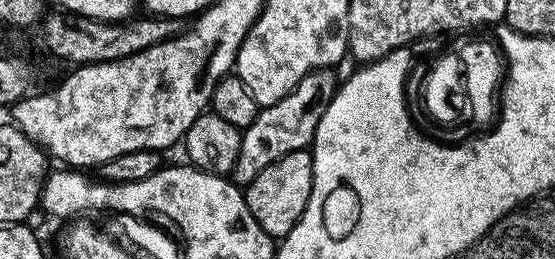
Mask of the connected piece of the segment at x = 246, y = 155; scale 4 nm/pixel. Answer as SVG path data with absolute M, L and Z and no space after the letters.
M331 68L314 70L312 74L303 77L301 84L297 84L293 92L281 96L277 104L260 109L254 124L242 131L241 152L237 156L237 164L233 171L236 183L252 182L257 172L261 172L261 168L269 168L273 160L281 160L281 156L289 156L289 152L306 150L314 143L317 124L321 124L321 116L337 89L335 73Z

